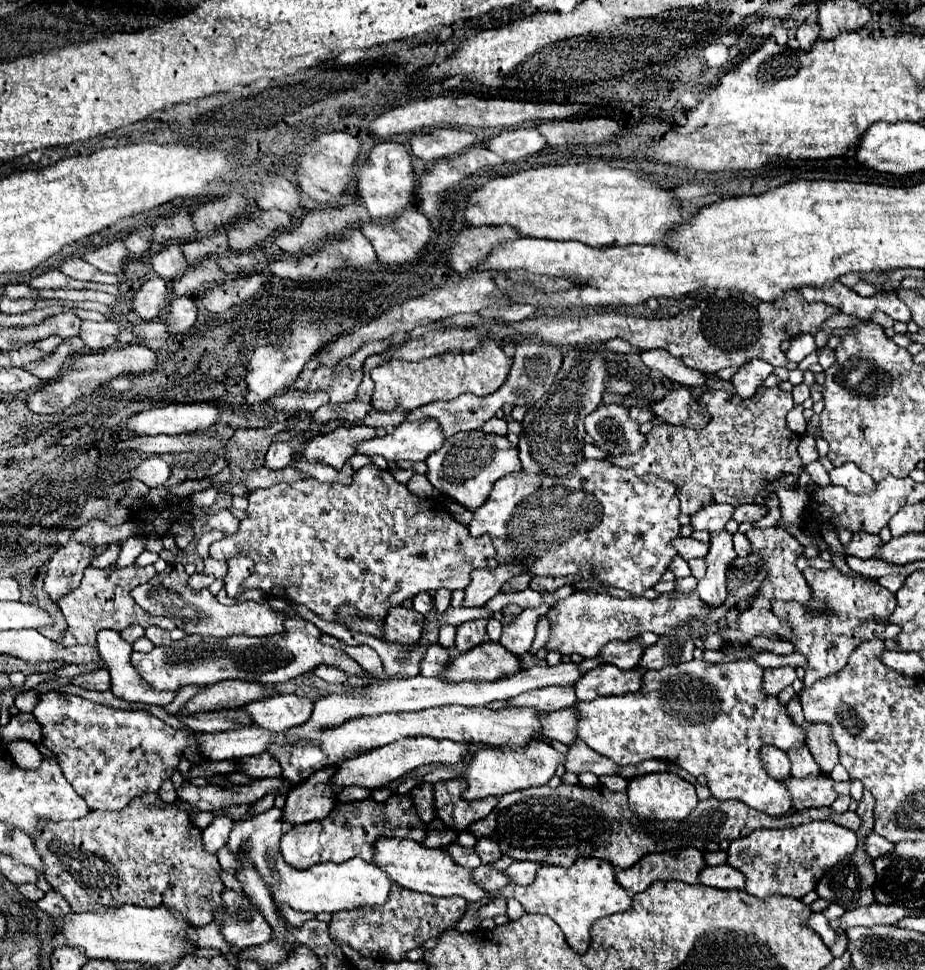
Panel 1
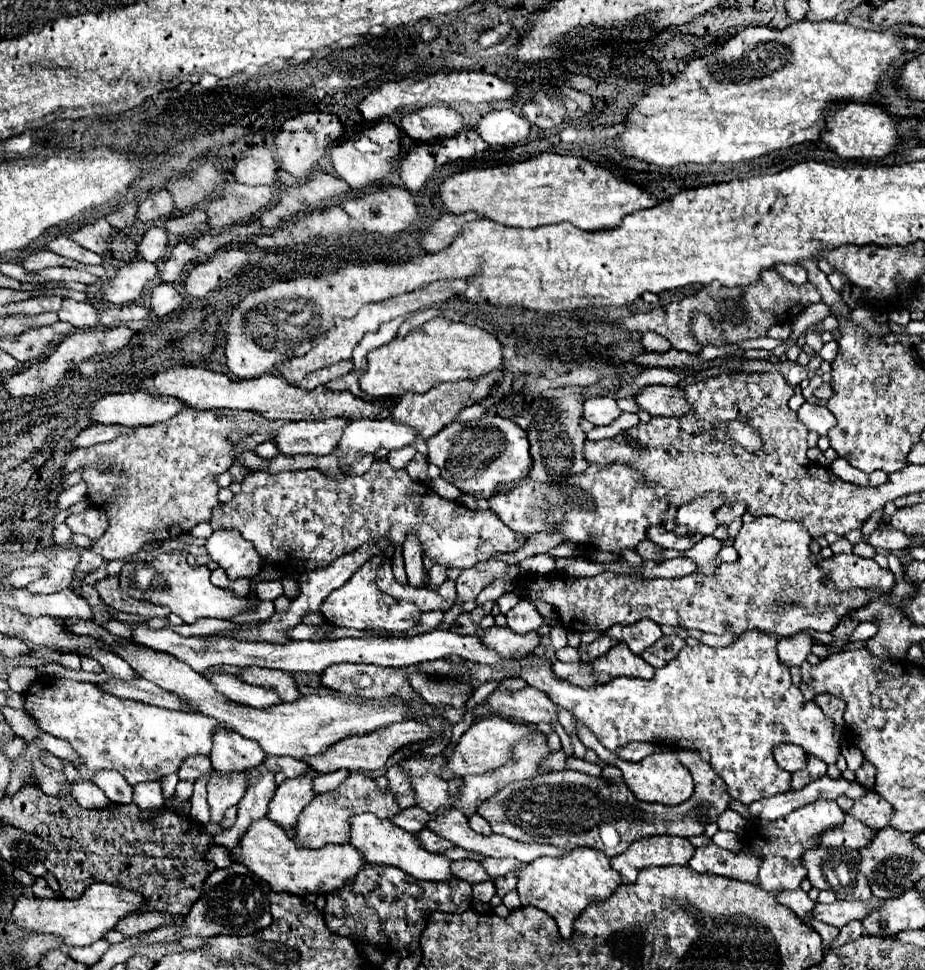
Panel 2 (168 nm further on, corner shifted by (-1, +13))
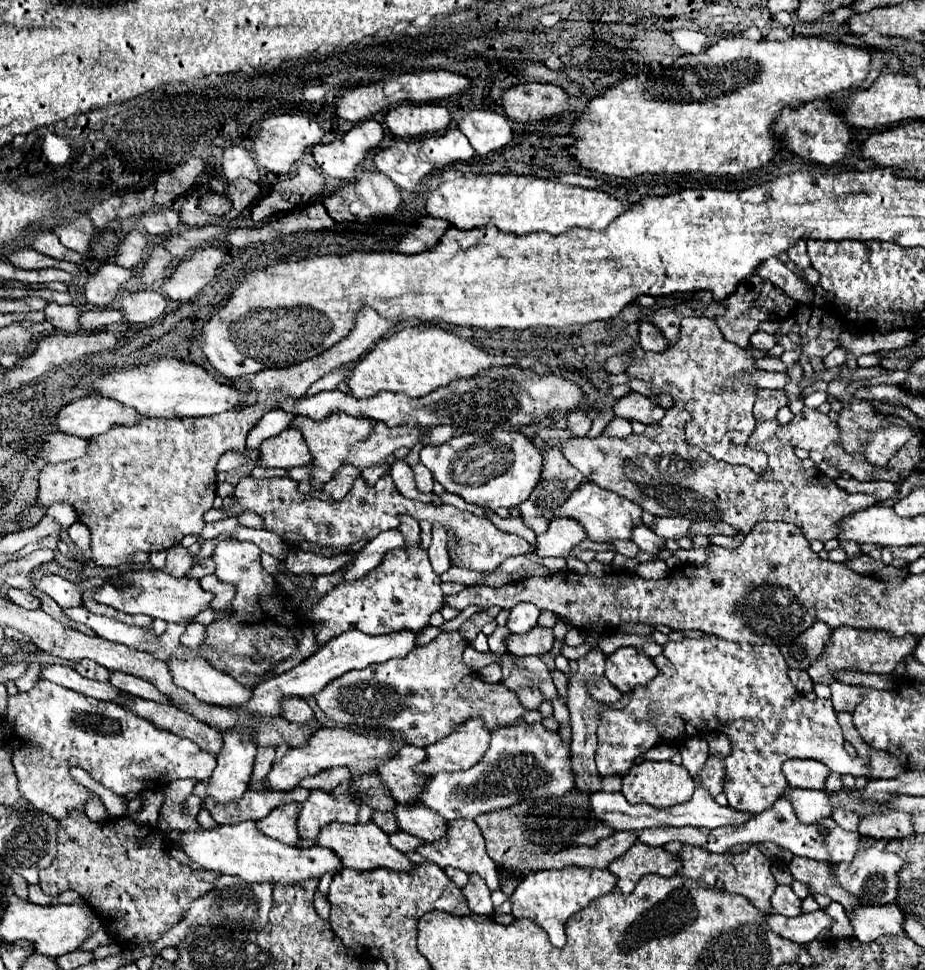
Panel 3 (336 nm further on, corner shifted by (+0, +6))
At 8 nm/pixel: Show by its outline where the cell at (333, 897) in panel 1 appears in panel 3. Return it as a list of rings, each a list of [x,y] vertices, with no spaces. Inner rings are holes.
[[[243,821],[235,825],[217,825],[213,829],[199,827],[197,831],[183,831],[177,845],[187,853],[187,857],[201,869],[217,871],[223,875],[239,875],[247,883],[297,883],[323,873],[341,871],[341,861],[333,851],[313,845],[313,847],[291,847],[281,841],[267,837],[257,831],[253,821]]]

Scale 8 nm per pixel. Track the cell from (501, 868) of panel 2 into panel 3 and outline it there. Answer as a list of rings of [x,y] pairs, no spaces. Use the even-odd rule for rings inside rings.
[[[471,875],[469,883],[463,887],[463,895],[469,903],[469,909],[477,915],[491,915],[493,905],[487,905],[487,885],[479,875]]]

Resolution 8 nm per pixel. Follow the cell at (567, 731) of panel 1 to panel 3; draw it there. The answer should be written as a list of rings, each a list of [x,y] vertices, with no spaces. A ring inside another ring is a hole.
[[[443,631],[429,645],[415,647],[403,659],[373,663],[333,679],[315,695],[319,709],[335,723],[355,725],[371,731],[387,731],[393,739],[427,747],[449,735],[471,717],[483,719],[487,729],[513,725],[527,711],[517,695],[503,683],[485,683],[463,663],[467,641],[459,631]]]

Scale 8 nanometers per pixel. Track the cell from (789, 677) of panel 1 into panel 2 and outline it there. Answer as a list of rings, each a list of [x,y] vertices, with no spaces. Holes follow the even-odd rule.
[[[798,632],[792,638],[784,638],[778,642],[778,658],[786,668],[800,666],[810,654],[812,638],[806,632]]]

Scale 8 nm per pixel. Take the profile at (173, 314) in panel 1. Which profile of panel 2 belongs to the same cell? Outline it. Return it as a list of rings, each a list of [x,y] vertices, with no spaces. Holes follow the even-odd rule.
[[[166,282],[158,284],[158,286],[150,292],[150,300],[148,300],[152,312],[158,314],[158,316],[170,314],[172,310],[180,308],[182,302],[184,302],[184,296],[176,290],[174,284],[166,284]]]

